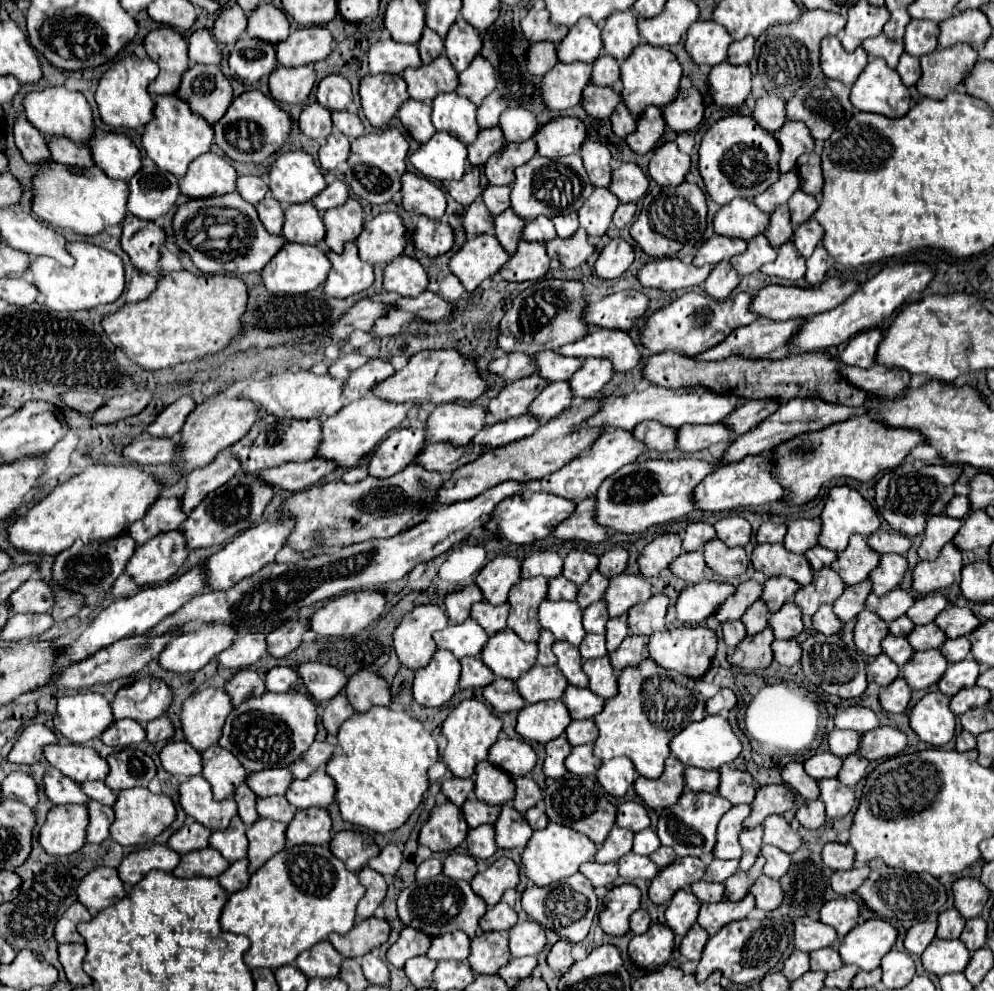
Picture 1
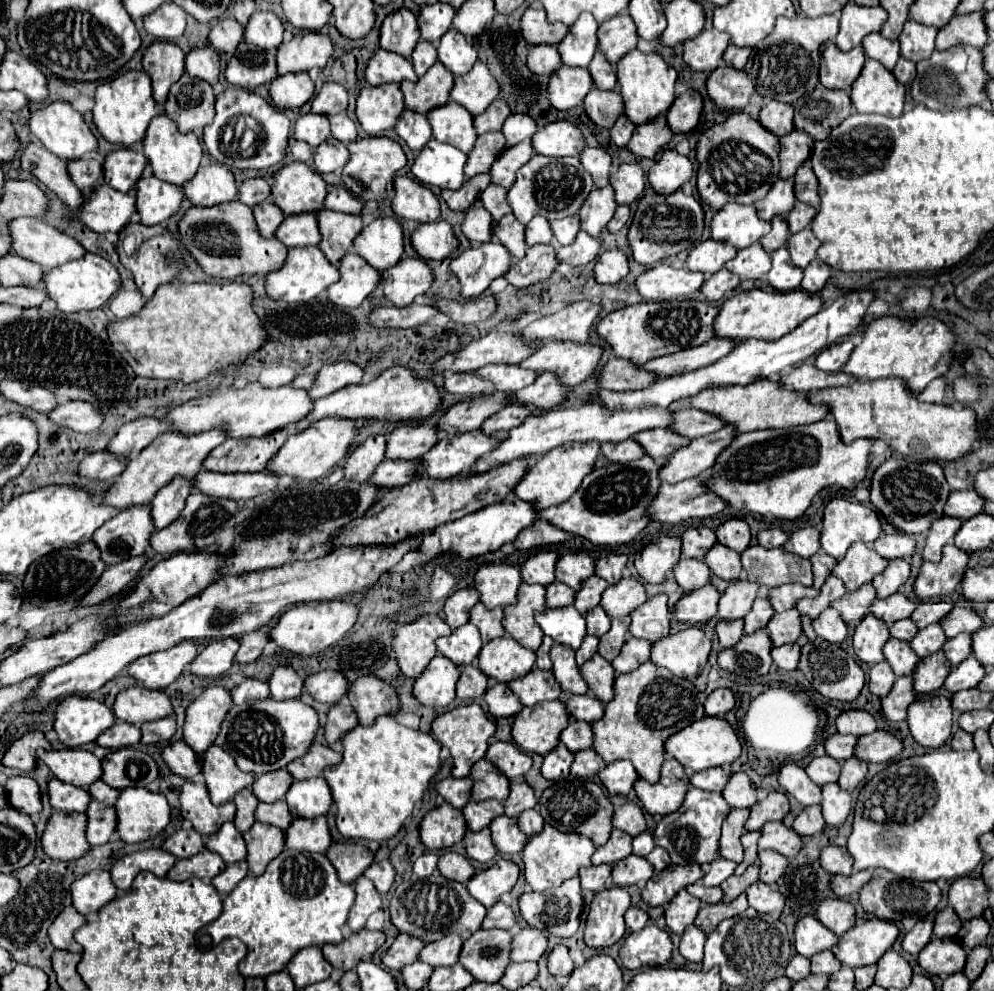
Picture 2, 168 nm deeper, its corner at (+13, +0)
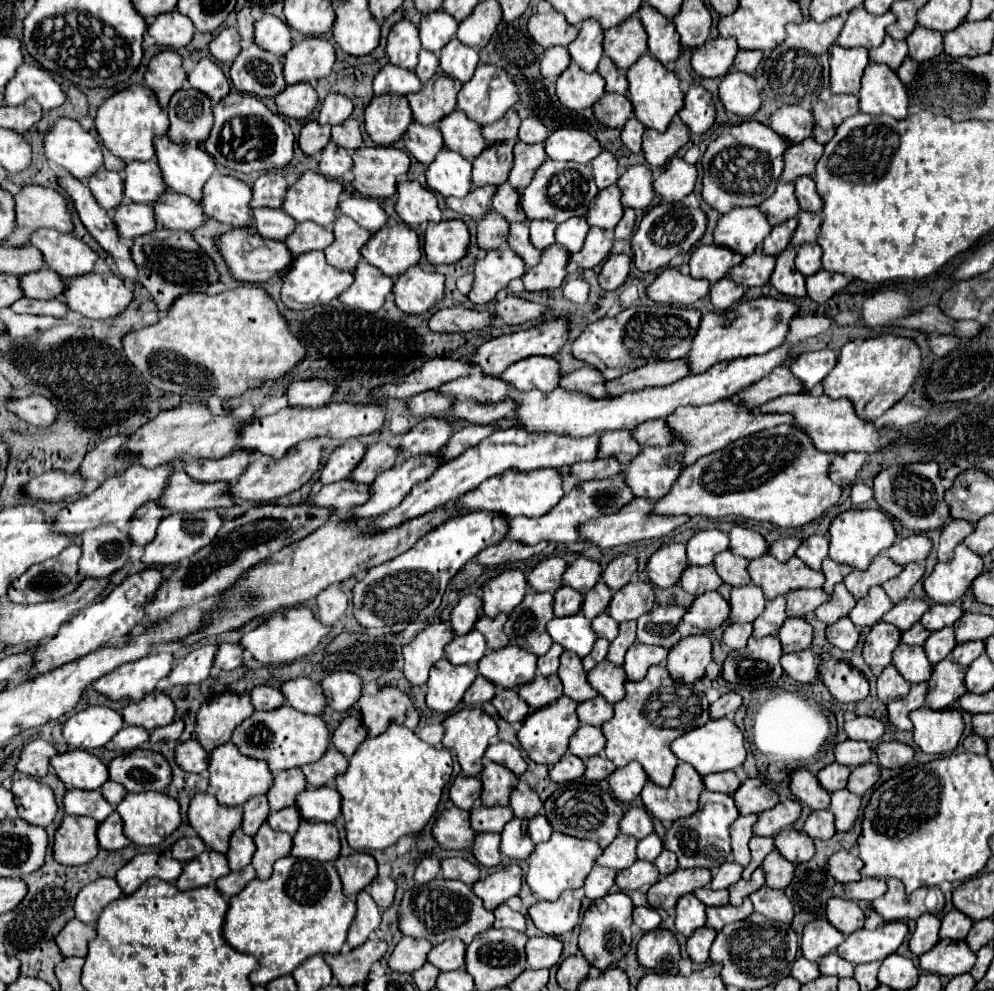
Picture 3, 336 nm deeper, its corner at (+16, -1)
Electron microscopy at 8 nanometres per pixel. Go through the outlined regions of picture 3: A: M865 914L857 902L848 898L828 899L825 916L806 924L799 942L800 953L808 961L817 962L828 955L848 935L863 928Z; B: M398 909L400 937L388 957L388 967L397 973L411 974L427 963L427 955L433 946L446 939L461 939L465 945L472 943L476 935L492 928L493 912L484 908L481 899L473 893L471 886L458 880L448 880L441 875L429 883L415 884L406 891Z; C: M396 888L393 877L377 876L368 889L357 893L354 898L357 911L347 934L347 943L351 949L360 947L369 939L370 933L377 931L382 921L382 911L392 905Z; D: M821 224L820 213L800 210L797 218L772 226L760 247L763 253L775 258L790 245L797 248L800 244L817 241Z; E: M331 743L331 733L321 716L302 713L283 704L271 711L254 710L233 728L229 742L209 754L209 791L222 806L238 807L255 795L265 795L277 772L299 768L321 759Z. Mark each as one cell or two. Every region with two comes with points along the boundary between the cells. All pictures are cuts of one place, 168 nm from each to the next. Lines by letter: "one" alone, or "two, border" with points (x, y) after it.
A: two, border (823, 917), (835, 926), (846, 936)
B: two, border (400, 936), (425, 938), (432, 946)
C: two, border (367, 889), (366, 892), (381, 911)
D: two, border (797, 218), (795, 229), (791, 234), (790, 244)
E: two, border (229, 742), (241, 754), (263, 761), (273, 773)

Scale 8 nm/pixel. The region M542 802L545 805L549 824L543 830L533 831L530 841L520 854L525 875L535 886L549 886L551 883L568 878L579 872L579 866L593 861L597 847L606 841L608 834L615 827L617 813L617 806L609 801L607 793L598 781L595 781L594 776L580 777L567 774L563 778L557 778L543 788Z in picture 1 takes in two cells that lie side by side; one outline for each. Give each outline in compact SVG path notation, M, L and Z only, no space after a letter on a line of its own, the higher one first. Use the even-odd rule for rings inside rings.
M567 774L563 778L557 778L543 788L542 802L549 822L562 824L585 834L597 847L606 841L608 834L615 827L617 806L609 801L607 793L598 781L595 781L594 776L580 777Z
M549 822L543 830L533 831L520 859L526 876L535 886L549 886L579 872L579 866L593 861L597 852L596 843L577 830Z

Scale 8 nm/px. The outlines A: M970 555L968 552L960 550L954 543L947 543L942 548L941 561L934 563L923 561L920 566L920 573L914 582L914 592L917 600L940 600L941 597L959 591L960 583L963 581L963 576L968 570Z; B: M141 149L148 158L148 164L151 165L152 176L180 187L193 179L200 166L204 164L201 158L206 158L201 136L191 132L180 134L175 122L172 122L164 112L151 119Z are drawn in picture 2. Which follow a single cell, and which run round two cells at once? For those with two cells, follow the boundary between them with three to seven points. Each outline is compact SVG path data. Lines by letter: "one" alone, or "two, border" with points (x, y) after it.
A: one
B: one

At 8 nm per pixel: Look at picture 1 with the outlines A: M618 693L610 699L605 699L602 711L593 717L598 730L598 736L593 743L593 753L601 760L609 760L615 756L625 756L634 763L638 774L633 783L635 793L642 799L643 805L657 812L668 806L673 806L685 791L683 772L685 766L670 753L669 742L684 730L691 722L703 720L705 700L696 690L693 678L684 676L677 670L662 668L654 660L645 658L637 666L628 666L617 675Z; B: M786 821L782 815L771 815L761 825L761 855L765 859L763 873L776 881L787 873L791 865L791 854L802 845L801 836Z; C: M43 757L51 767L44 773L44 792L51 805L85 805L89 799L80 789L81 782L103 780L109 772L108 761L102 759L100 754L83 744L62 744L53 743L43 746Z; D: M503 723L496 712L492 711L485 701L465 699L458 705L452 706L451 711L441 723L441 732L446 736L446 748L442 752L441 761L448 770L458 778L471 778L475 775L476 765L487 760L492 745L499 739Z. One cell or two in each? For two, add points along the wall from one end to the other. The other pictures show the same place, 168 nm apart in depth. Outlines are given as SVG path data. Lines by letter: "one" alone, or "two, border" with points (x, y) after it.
A: two, border (670, 753), (664, 761), (663, 769), (659, 776), (649, 778), (638, 775)
B: two, border (763, 845), (775, 845), (790, 855)
C: two, border (51, 767), (56, 767), (78, 785)
D: one

